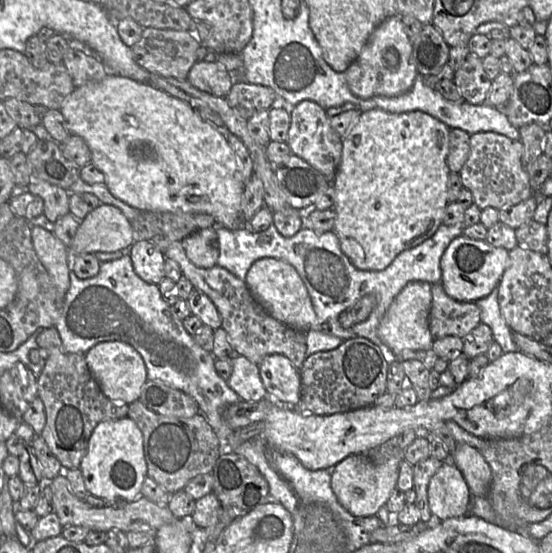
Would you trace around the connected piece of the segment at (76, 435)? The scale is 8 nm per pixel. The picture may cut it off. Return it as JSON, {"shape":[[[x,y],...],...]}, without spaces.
{"shape":[[[56,327],[42,330],[37,343],[48,351],[45,366],[37,377],[38,397],[44,404],[46,416],[40,436],[64,470],[79,469],[94,428],[105,420],[128,417],[128,404],[113,402],[103,394],[87,366],[85,355],[65,352]]]}

